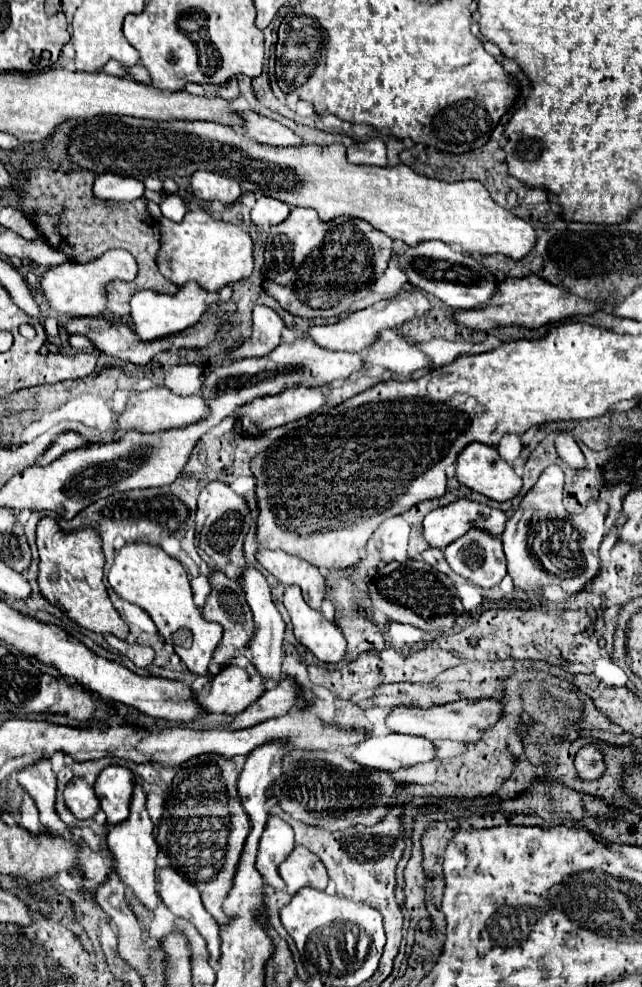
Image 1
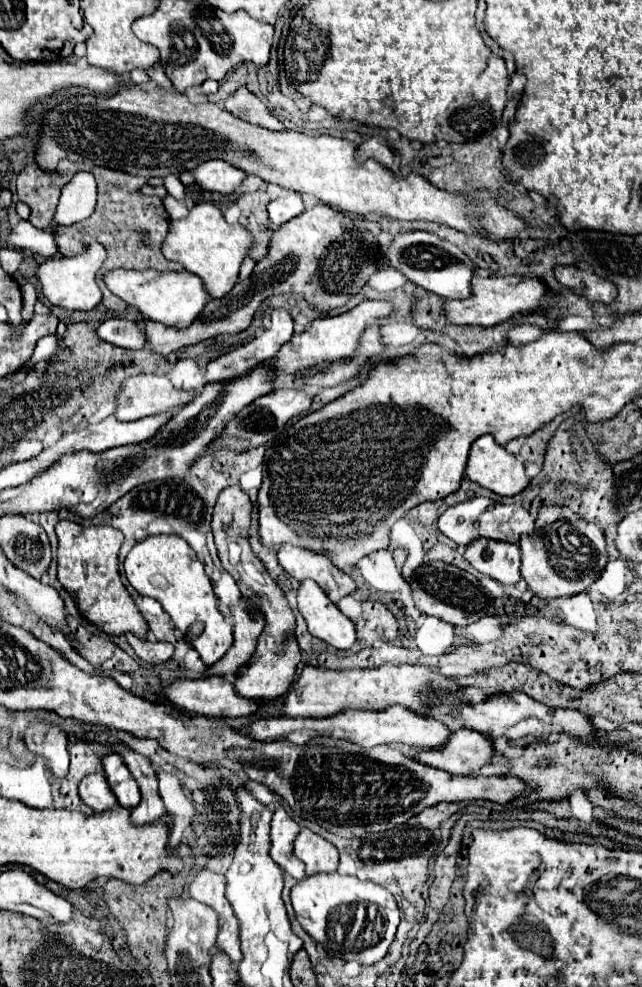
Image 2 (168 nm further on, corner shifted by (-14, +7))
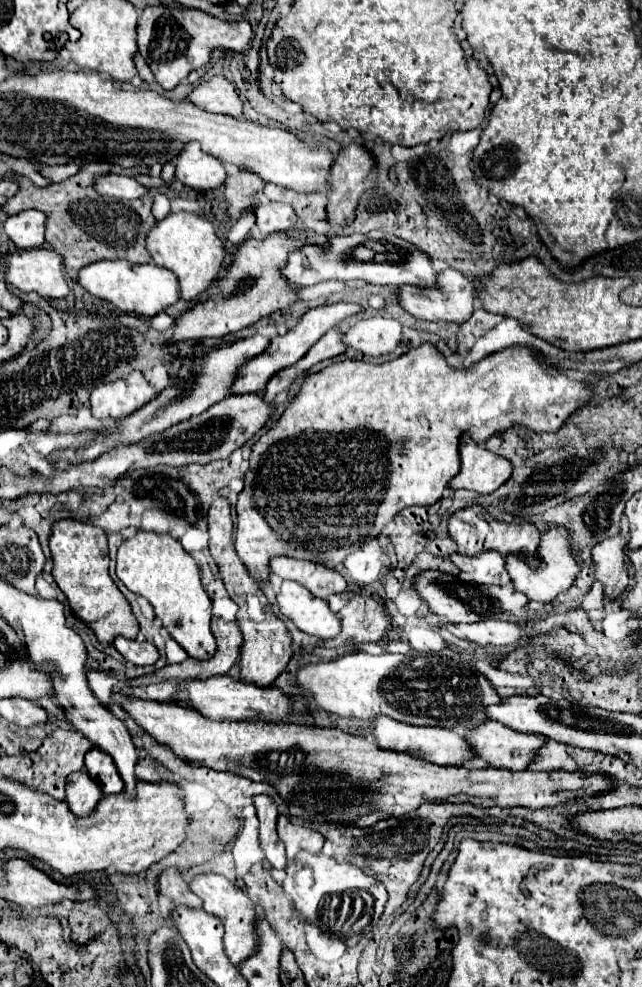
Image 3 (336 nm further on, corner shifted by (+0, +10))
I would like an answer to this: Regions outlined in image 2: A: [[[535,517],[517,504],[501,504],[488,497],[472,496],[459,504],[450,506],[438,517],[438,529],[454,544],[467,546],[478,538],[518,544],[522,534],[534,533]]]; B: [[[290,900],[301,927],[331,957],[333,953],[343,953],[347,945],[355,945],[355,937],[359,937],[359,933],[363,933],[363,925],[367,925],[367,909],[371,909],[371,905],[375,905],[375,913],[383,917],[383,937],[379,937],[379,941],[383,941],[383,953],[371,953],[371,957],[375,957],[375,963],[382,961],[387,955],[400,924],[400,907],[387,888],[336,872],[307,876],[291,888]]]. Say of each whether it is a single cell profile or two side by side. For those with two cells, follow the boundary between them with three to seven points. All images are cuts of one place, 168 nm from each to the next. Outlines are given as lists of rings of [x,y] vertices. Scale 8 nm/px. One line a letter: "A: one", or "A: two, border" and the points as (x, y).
A: one
B: one

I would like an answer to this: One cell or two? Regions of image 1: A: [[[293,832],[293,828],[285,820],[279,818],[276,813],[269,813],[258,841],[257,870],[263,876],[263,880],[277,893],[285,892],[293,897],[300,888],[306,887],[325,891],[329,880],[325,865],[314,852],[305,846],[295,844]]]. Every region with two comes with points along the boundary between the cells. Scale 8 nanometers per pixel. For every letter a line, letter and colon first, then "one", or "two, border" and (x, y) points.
A: two, border (295, 844), (278, 866), (278, 874), (284, 882), (285, 891)

